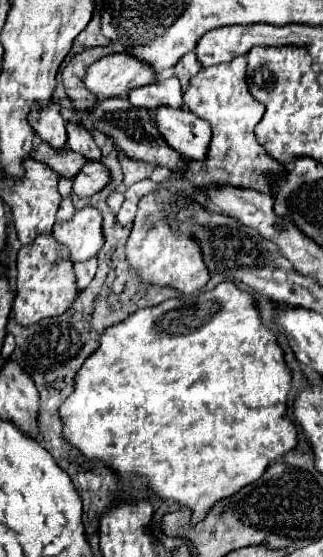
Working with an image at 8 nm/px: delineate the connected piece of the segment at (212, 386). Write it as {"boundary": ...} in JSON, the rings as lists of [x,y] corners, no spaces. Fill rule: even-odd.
{"boundary":[[[224,280],[212,290],[202,290],[194,296],[170,298],[158,306],[144,308],[136,312],[132,318],[128,318],[124,324],[116,324],[104,330],[100,348],[84,362],[84,366],[76,374],[76,388],[72,392],[72,398],[68,398],[60,406],[60,412],[64,418],[64,438],[74,446],[78,446],[80,452],[86,456],[86,460],[90,458],[102,460],[112,470],[116,470],[122,480],[132,480],[138,476],[148,480],[148,484],[152,486],[152,492],[158,498],[166,498],[166,500],[178,502],[180,506],[190,508],[192,522],[196,522],[196,520],[202,520],[216,502],[230,498],[246,484],[256,482],[270,466],[270,462],[280,460],[286,452],[290,452],[298,444],[298,428],[294,426],[292,420],[286,418],[290,382],[292,382],[292,372],[284,362],[284,352],[278,346],[276,334],[262,324],[256,308],[256,298],[250,292],[240,290],[234,282]]]}

